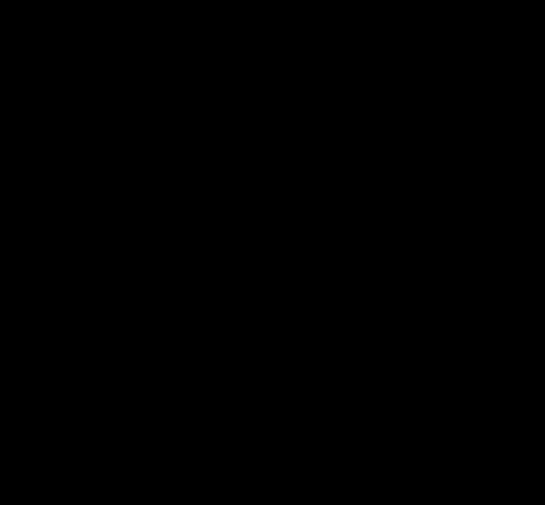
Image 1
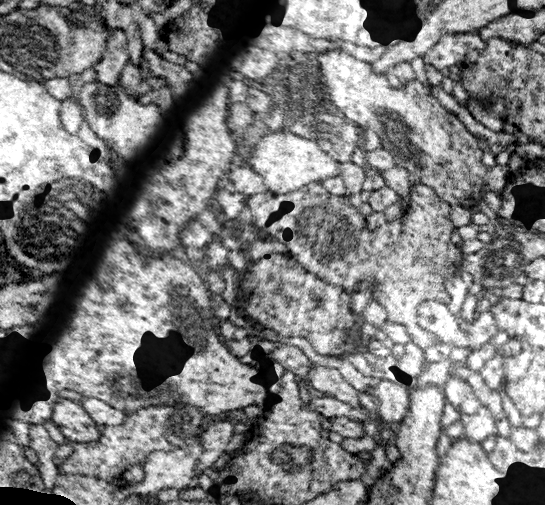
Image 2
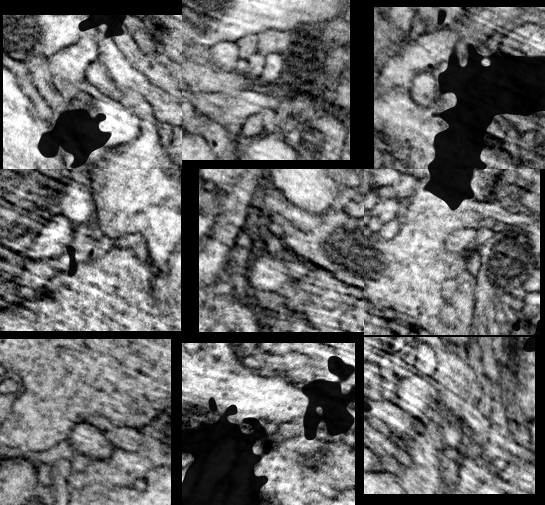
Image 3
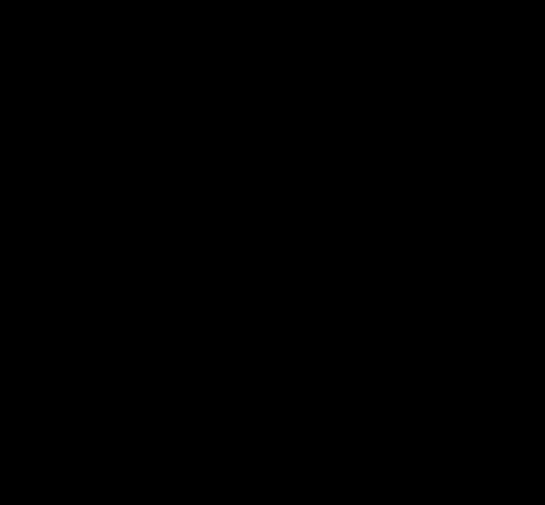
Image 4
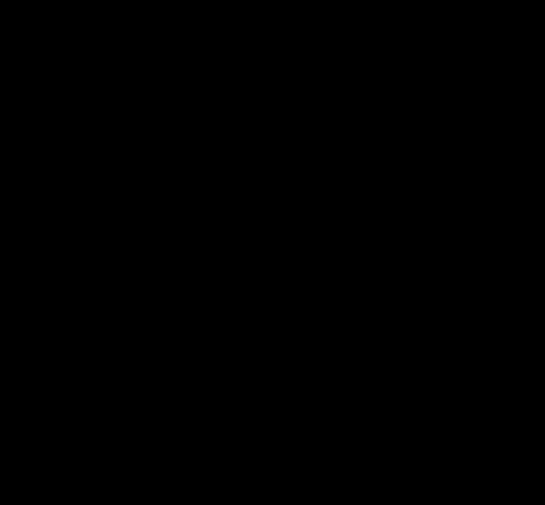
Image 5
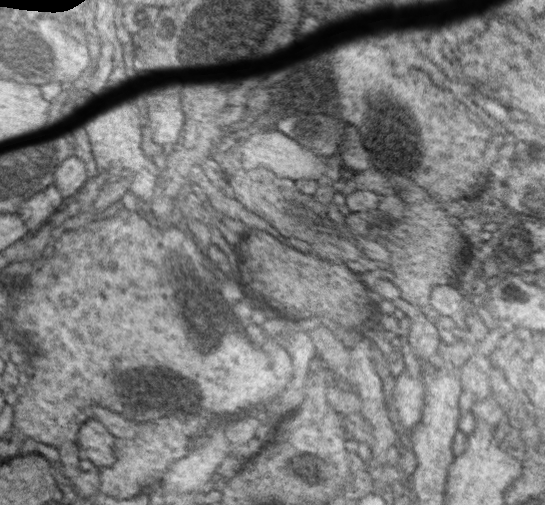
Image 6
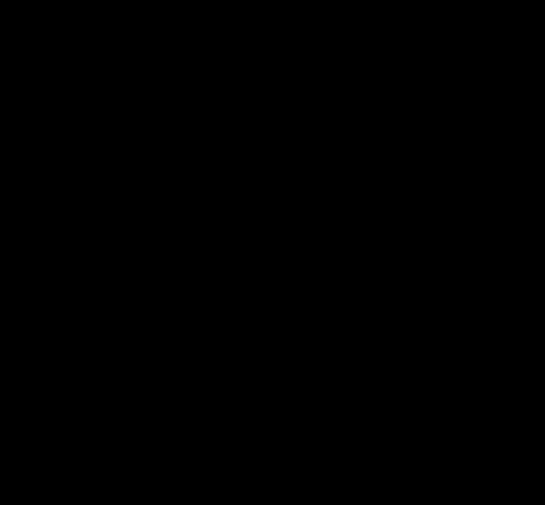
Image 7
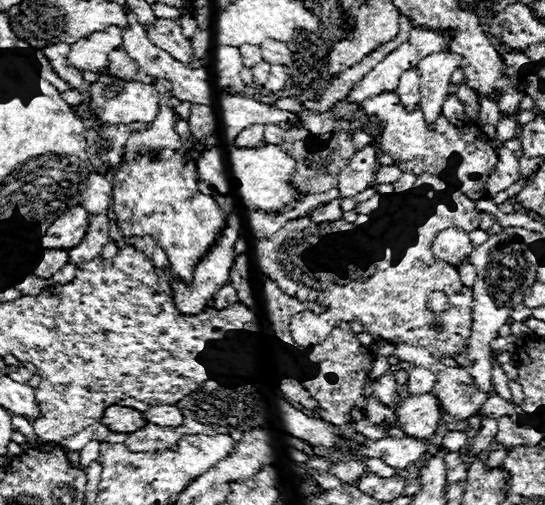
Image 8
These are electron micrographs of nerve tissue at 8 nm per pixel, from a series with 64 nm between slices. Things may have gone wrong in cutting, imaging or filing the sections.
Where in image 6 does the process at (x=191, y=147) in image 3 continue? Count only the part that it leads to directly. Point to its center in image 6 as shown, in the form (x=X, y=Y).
(x=165, y=114)

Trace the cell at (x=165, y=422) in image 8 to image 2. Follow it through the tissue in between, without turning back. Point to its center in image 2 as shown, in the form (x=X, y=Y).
(x=103, y=413)

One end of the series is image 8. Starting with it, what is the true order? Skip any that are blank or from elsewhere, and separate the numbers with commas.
8, 3, 2, 6

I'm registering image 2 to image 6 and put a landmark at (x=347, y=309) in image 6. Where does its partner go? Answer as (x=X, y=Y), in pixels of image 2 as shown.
(x=325, y=334)

